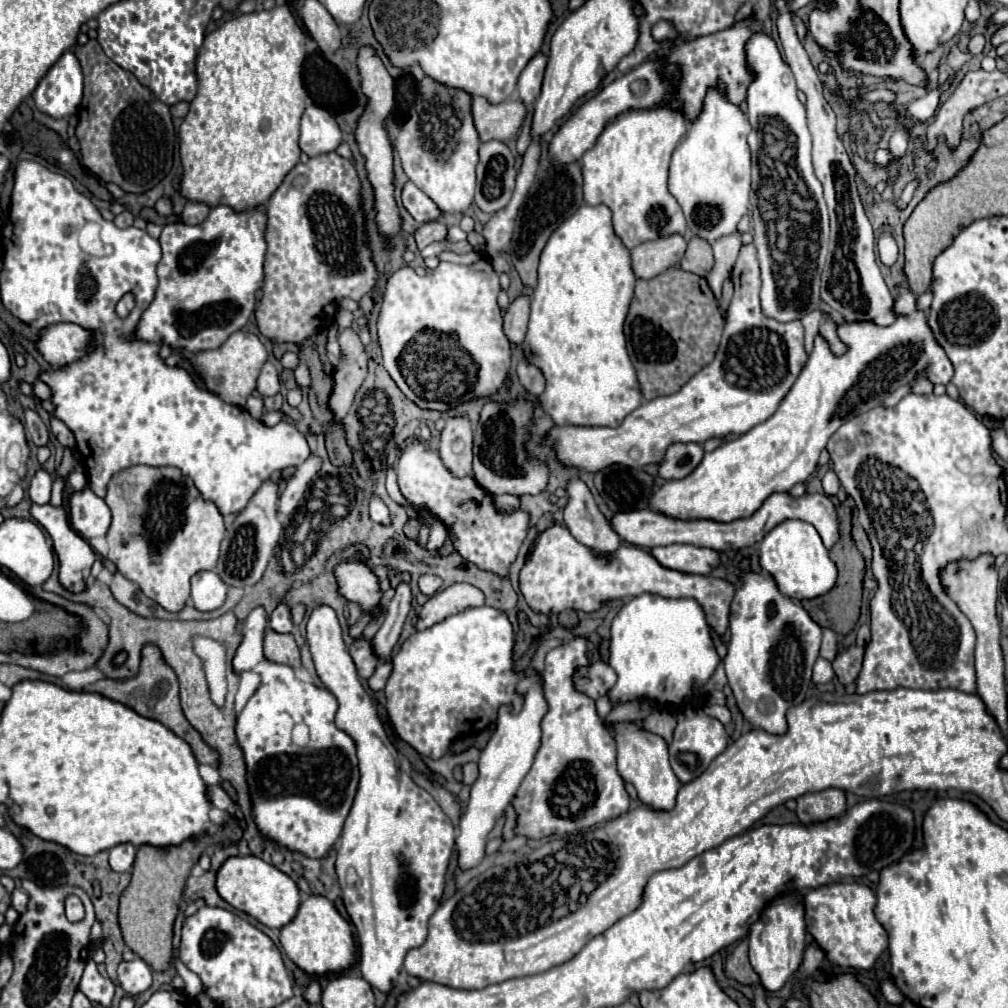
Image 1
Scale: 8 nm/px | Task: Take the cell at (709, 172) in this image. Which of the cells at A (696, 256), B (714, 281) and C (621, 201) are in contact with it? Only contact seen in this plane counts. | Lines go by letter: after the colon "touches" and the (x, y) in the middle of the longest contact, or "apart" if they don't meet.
A: touches (701, 238)
B: touches (723, 235)
C: touches (668, 178)

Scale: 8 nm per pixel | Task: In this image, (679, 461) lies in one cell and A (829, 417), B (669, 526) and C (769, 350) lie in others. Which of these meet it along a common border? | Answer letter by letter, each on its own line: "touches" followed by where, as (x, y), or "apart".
A: touches (690, 472)
B: apart
C: touches (678, 442)

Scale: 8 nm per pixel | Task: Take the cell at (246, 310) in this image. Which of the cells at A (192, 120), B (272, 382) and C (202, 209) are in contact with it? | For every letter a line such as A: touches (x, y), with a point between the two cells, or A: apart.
A: touches (234, 208)
B: apart
C: touches (197, 223)

